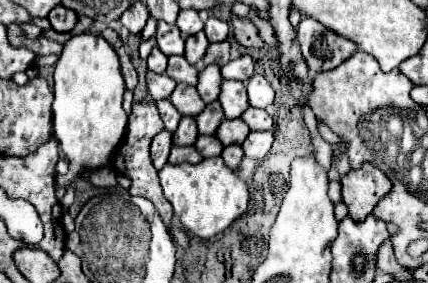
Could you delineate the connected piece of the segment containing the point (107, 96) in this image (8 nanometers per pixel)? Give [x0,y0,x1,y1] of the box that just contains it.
[53,33,127,188]

